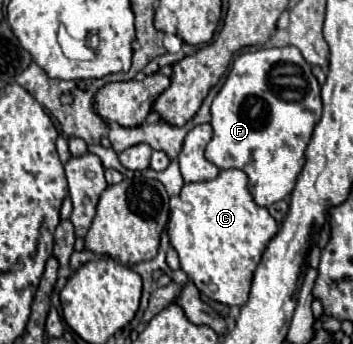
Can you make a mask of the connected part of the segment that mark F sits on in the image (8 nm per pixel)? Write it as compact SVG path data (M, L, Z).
M283 46L245 52L233 62L221 92L213 100L211 106L213 140L209 142L205 156L221 170L229 168L243 170L249 176L249 190L255 202L267 208L293 192L297 176L305 164L307 144L319 120L321 120L321 88L311 72L311 66L301 56L299 48Z

